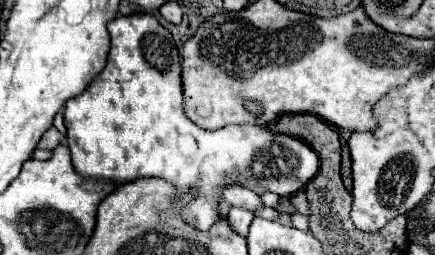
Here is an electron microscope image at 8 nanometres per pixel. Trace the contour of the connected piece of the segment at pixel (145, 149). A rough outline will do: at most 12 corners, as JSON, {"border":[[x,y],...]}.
{"border":[[154,16],[108,24],[106,68],[64,112],[80,176],[162,178],[208,230],[230,184],[290,196],[318,154],[184,112]]}

